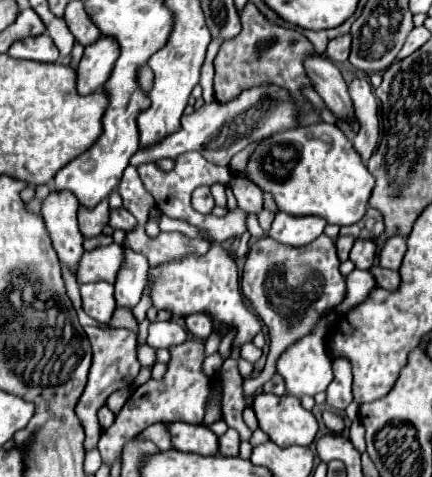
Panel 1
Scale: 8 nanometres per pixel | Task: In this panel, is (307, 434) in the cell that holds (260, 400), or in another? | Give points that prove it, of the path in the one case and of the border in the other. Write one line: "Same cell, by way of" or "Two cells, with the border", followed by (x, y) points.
Same cell, by way of (267, 416), (305, 434)

